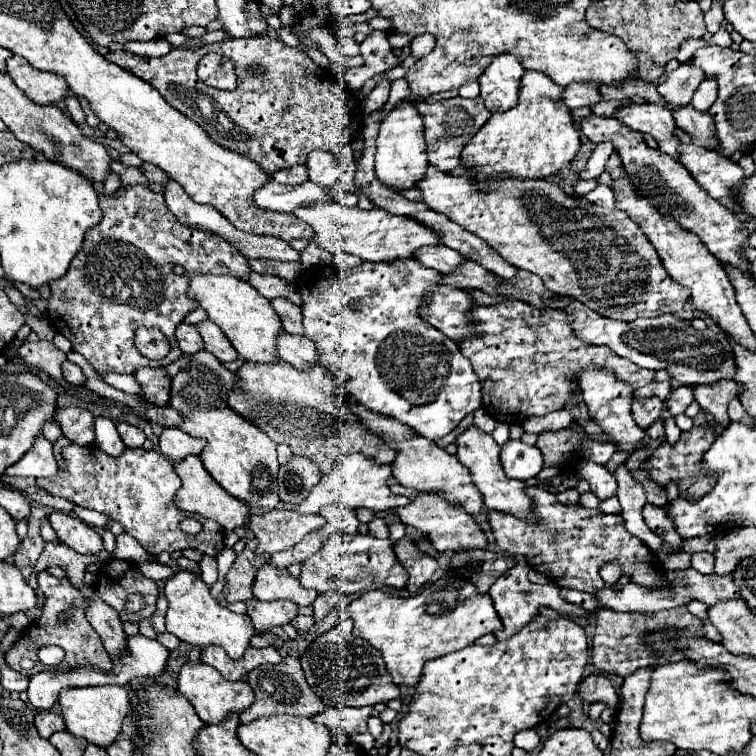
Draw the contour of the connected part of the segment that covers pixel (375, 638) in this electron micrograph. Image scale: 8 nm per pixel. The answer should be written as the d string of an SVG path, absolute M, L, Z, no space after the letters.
M442 577L420 595L408 599L392 597L384 591L366 591L342 609L340 619L352 619L352 633L382 653L396 685L416 685L426 661L460 651L478 637L502 629L492 599L476 593L476 587L468 581L460 581L460 577Z

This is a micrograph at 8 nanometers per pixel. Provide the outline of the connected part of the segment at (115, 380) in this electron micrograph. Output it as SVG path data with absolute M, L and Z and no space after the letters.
M112 373L108 377L100 377L104 379L108 385L124 391L124 393L132 393L132 395L142 395L142 389L138 385L138 381L134 379L134 375L118 375L118 373Z

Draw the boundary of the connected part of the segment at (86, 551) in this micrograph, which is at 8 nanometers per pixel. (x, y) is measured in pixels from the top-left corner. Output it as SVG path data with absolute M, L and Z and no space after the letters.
M50 513L48 517L52 529L56 531L58 539L68 545L70 549L74 549L76 553L82 553L82 555L96 555L100 549L102 549L102 537L100 533L86 525L84 521L72 517L72 515L66 515L66 513Z

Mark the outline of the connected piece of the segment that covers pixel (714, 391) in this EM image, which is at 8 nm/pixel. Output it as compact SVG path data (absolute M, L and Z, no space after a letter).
M724 379L718 381L714 385L698 385L692 389L694 391L694 399L700 403L702 409L706 409L710 415L714 415L714 419L720 425L728 425L728 403L738 397L740 393L740 385L732 379Z

